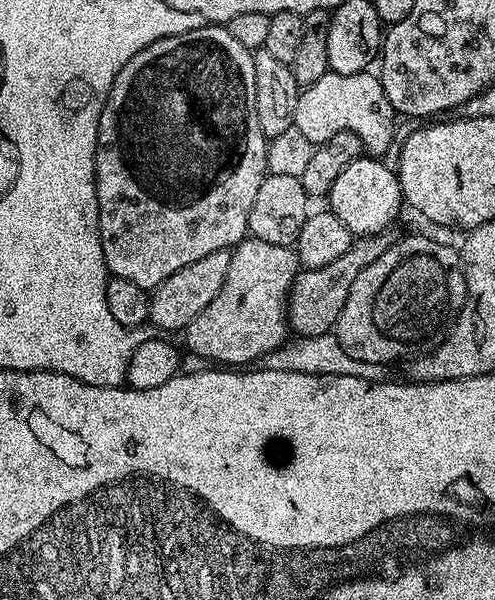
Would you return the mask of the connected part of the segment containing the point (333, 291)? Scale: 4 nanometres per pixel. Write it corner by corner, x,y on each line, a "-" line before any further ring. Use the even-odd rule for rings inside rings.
392,229
380,230
377,234
363,234
354,237
351,248
323,268
314,270
302,269
293,286
289,289
289,304
287,317
289,329
294,335
303,338
314,338
330,333
336,327
339,320
339,312
343,312
343,304
347,304
347,292
351,292
351,284
359,277
359,272
367,268
367,264
375,264
387,248
391,248
395,241

